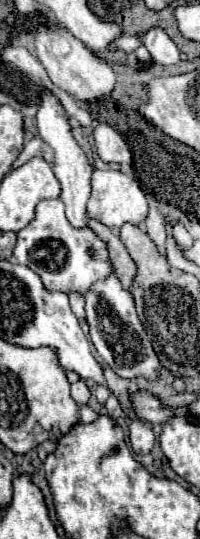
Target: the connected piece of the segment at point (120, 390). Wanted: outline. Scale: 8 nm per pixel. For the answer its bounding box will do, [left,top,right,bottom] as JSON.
[101,365,139,419]

